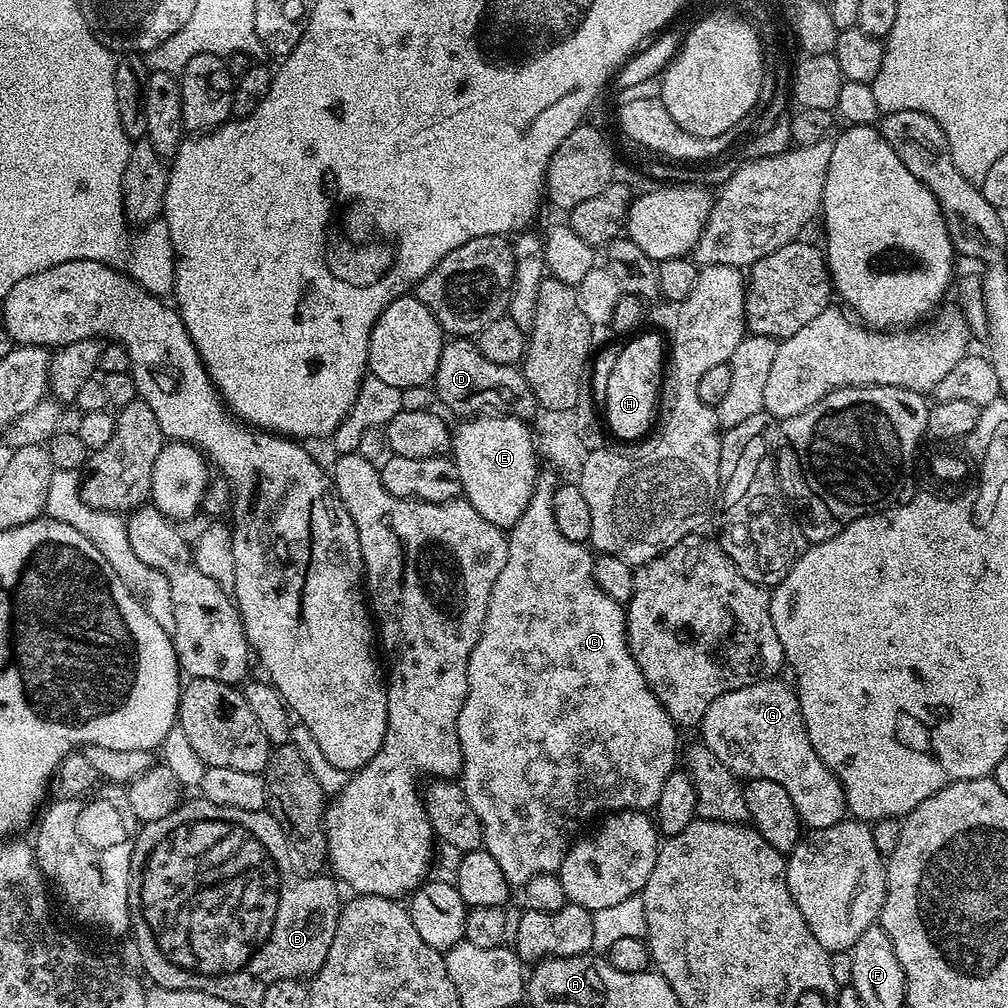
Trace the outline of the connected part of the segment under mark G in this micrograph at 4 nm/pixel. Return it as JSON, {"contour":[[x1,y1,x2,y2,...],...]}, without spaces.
{"contour":[[773,678,730,690,710,702,710,710,706,710,698,728,704,731,702,742,716,755,718,762,722,762,722,766,726,766,733,774,748,780,770,778,770,782,778,782,778,786,785,788,786,794,790,794,790,802,794,802,794,810,798,810,801,825,809,829,825,828,845,819,844,788,839,778,828,769,826,762,818,758,814,746,810,746,800,699,791,683,783,684,780,678]]}

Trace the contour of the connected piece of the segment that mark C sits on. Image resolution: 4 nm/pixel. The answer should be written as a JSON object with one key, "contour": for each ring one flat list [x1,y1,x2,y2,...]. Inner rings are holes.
{"contour":[[541,471,536,477,536,489,530,498,530,506,526,506,522,518,518,518,518,522,507,533,506,566,502,566,502,574,498,574,494,590,490,590,490,606,486,606,486,622,482,626,478,646,474,646,468,659,468,693,458,714,458,742,462,746,464,759,462,787,470,806,474,806,474,814,478,814,482,822,484,831,482,847,490,854,490,858,494,858,494,862,498,862,510,886,516,884,525,886,536,875,559,873,574,837,581,831,579,828,583,820,595,821,601,814,614,812,655,809,658,797,662,795,662,782,666,782,666,778,670,778,670,774,678,768,676,764,678,728,650,690,642,670,638,670,638,662,634,662,632,652,628,648,626,631,628,617,625,605,610,598,610,594,606,594,598,586,598,582,594,582,593,549,587,543,570,542,570,538,565,538,554,523,554,494,557,487,556,472]]}

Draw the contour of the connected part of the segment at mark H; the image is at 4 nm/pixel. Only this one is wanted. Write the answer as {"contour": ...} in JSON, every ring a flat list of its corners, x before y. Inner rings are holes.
{"contour":[[644,332,633,335,627,345,621,347,618,362,614,362,614,370,610,370,610,382,606,382,606,402,602,406,602,420,607,431,612,432,620,442,636,442,648,435,658,411,660,389,666,379,666,340,656,332]]}

